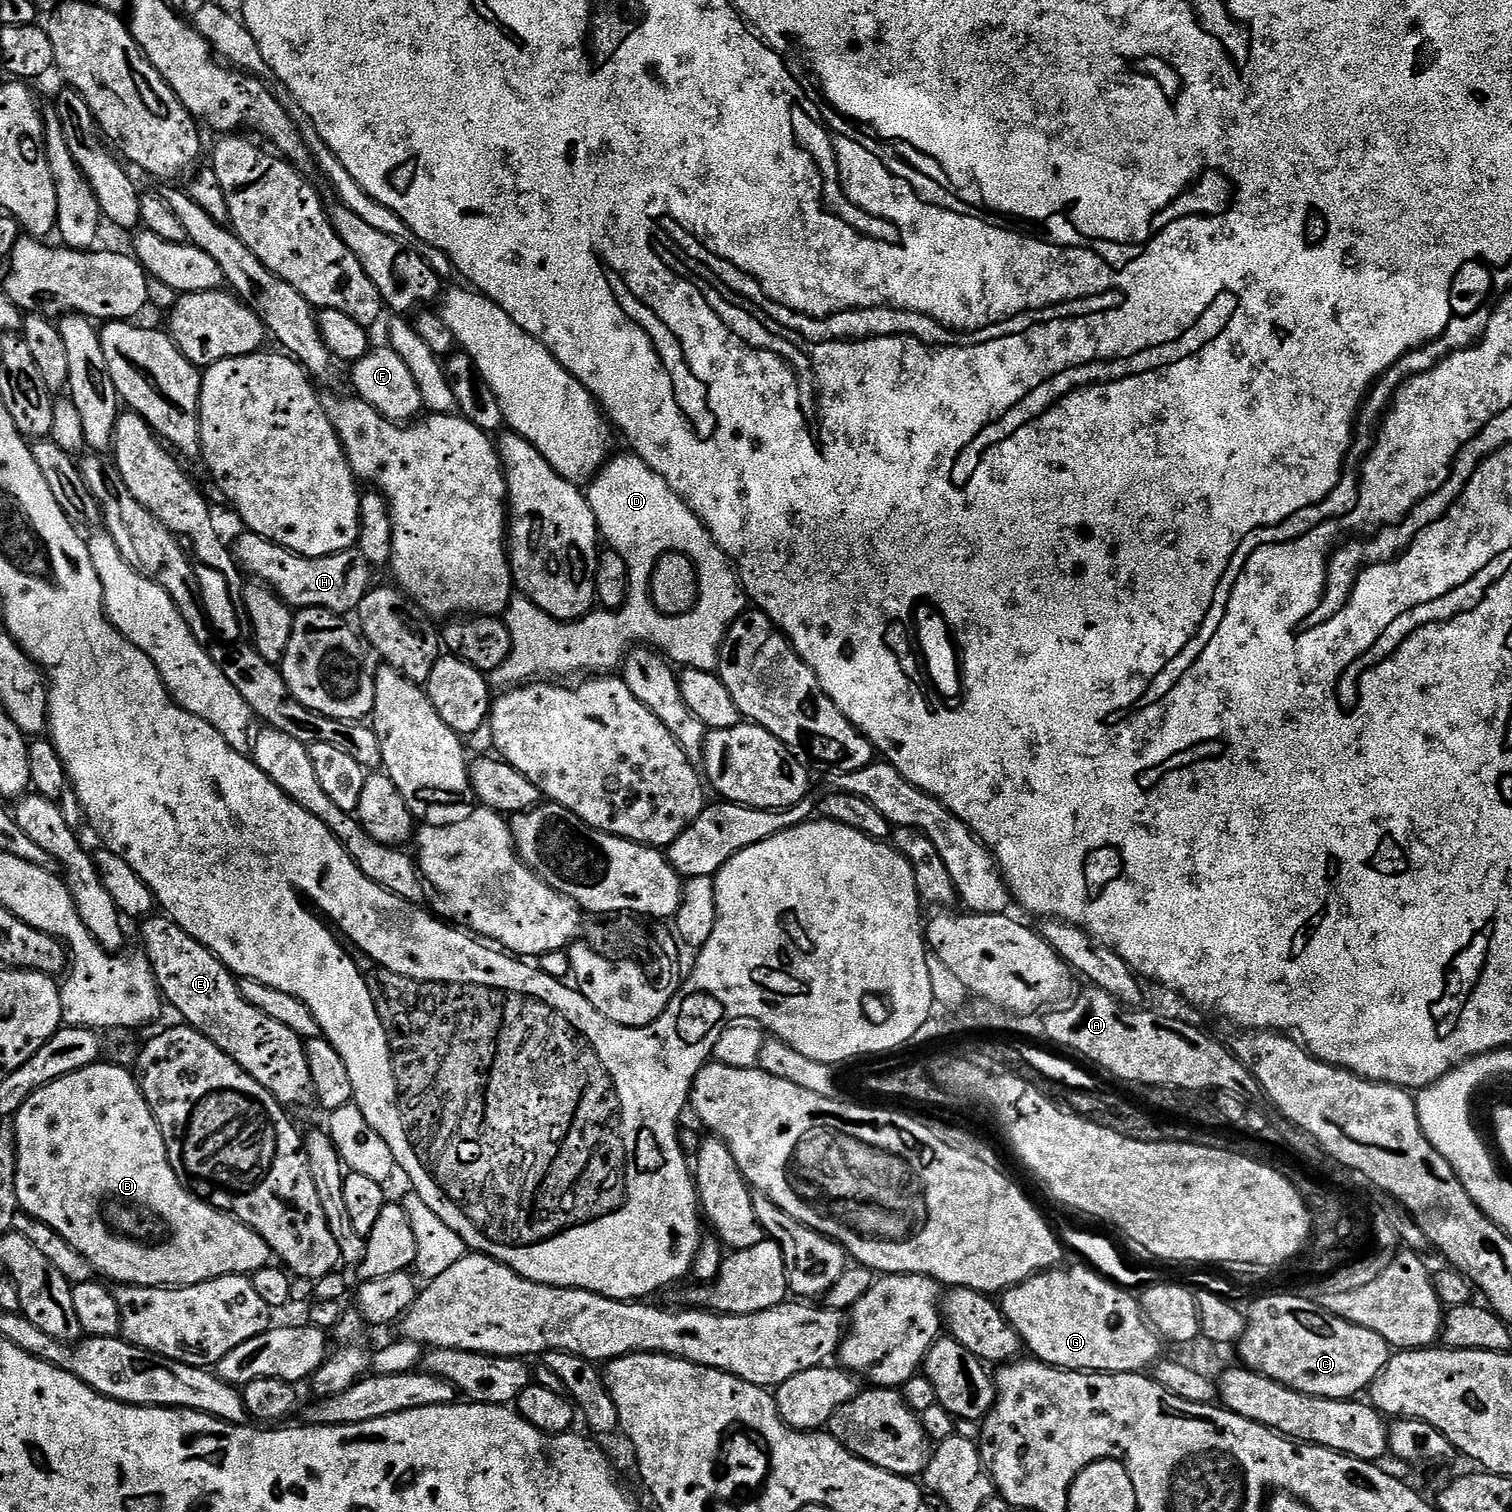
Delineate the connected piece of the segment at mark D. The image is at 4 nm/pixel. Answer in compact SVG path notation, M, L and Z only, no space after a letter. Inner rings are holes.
M627 454L628 456L613 455L608 463L592 477L590 483L586 488L586 495L588 497L588 505L592 508L592 513L596 515L596 526L599 535L602 537L603 543L609 548L614 548L618 554L622 554L622 558L626 558L626 566L628 567L628 597L622 607L615 610L593 610L586 616L580 617L579 620L556 620L550 614L546 614L541 608L535 604L533 600L528 599L527 596L520 594L515 597L508 605L508 611L503 613L502 619L508 625L510 630L510 642L512 649L510 650L510 658L506 658L506 662L502 662L502 666L498 670L490 673L490 680L493 685L496 684L500 690L507 689L509 686L519 686L529 682L539 681L541 678L564 678L560 676L576 676L579 672L588 672L584 674L612 674L623 665L625 656L628 655L633 646L647 646L661 654L663 654L673 665L680 668L693 668L694 670L706 670L707 672L716 672L720 663L720 647L724 641L724 635L728 633L734 621L736 621L741 614L746 610L746 597L744 595L744 586L740 582L737 569L734 567L728 555L718 547L714 542L714 538L708 532L708 527L697 518L693 512L688 508L687 502L678 494L674 494L674 490L670 490L670 486L666 481L660 477L657 472L650 470L650 466L646 466L646 462L642 462L639 456L635 454ZM663 552L681 552L684 556L689 556L694 562L696 573L700 579L700 596L696 600L696 605L686 614L681 616L664 616L652 604L652 595L648 593L648 583L652 577L652 571L656 565L657 558Z

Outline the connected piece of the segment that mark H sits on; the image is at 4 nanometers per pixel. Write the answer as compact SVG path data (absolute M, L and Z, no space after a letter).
M243 531L232 546L239 567L261 584L275 590L293 609L325 608L339 614L355 613L362 598L373 587L374 569L358 548L332 556L310 559L262 538L255 532Z

